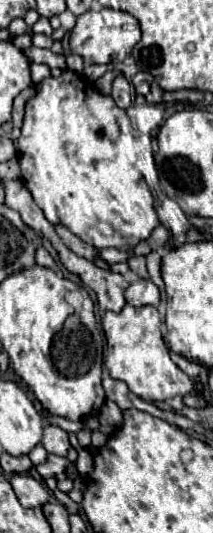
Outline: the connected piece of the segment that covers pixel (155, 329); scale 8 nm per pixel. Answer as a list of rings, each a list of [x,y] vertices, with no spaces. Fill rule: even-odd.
[[[126,305],[120,313],[106,311],[102,327],[108,343],[106,369],[112,379],[124,381],[132,393],[146,401],[166,401],[170,397],[184,397],[194,391],[190,377],[170,359],[170,351],[160,333],[160,315],[156,307]]]

